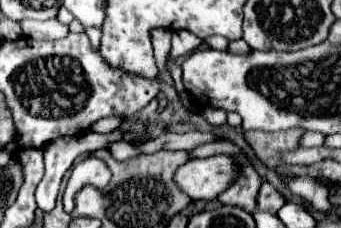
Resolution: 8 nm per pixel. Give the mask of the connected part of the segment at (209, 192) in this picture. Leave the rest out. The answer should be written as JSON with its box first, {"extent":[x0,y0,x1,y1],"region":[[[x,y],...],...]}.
{"extent":[173,156,237,200],"region":[[[209,156],[189,160],[177,168],[173,180],[191,200],[215,200],[237,176],[231,156]]]}

